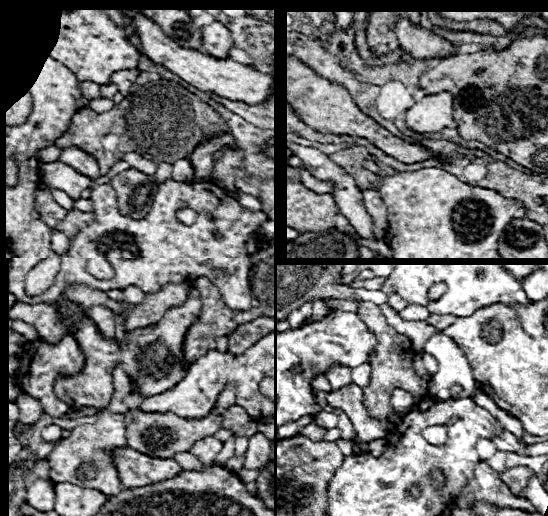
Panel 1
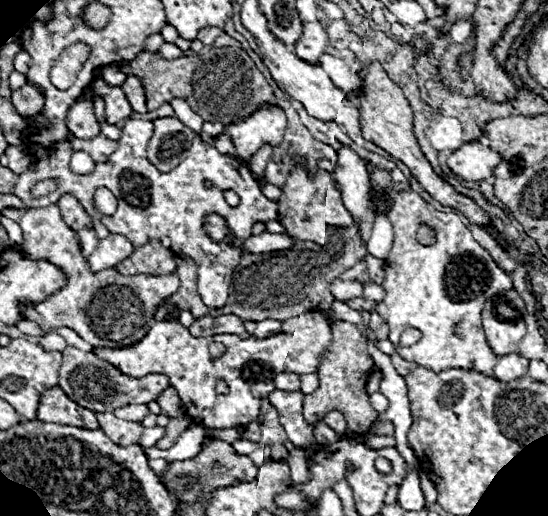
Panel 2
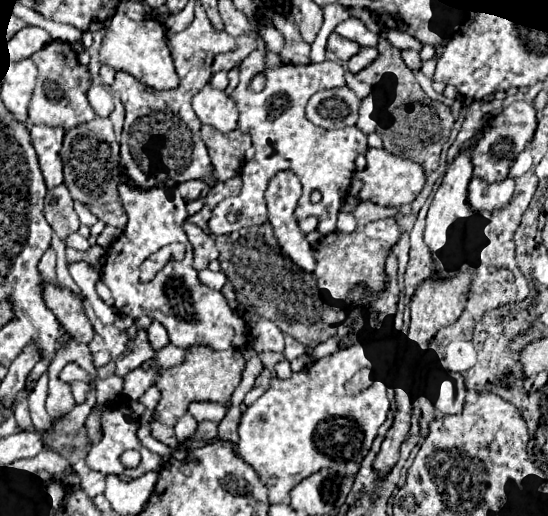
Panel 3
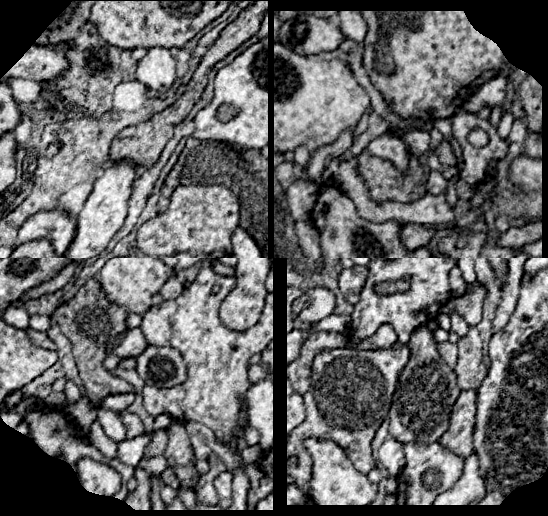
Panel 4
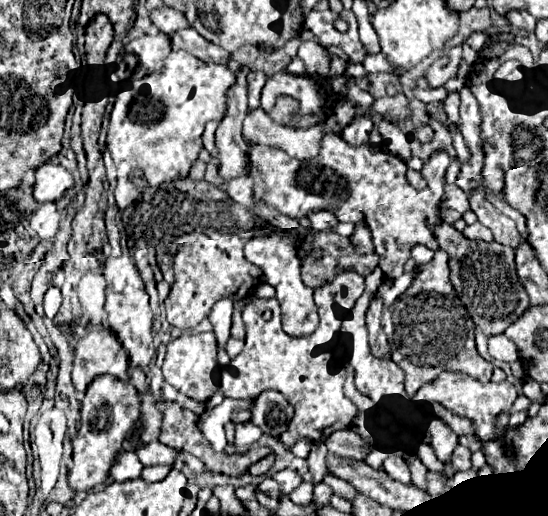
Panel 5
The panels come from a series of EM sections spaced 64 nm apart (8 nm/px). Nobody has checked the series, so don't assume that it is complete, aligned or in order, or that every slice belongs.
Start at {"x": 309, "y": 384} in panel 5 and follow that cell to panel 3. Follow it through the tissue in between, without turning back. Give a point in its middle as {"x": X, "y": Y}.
{"x": 284, "y": 139}

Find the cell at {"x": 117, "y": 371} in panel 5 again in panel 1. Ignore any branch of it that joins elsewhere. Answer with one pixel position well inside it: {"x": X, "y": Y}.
{"x": 216, "y": 42}

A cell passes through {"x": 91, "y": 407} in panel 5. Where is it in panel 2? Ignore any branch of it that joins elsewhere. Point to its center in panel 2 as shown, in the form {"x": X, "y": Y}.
{"x": 279, "y": 7}

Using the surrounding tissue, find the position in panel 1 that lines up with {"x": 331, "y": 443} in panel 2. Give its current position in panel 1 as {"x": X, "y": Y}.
{"x": 406, "y": 422}

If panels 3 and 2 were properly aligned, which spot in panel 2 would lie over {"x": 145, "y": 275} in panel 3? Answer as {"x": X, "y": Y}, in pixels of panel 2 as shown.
{"x": 225, "y": 391}

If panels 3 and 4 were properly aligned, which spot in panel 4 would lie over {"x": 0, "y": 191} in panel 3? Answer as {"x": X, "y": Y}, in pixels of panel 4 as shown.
{"x": 516, "y": 410}

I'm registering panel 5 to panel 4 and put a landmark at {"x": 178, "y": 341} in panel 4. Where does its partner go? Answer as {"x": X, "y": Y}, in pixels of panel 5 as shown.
{"x": 270, "y": 385}

